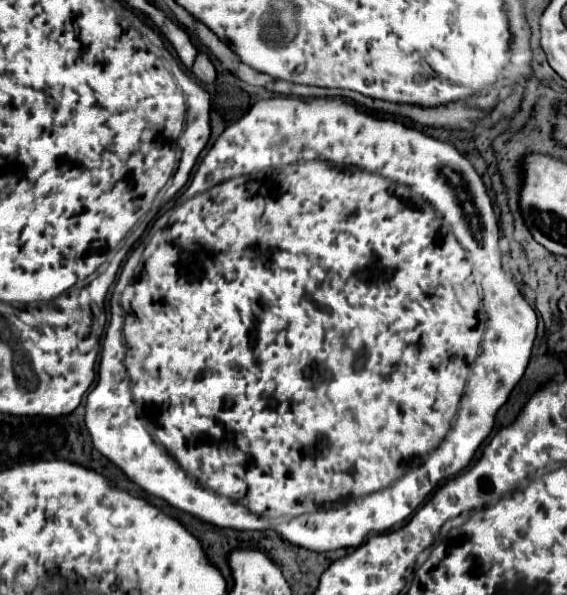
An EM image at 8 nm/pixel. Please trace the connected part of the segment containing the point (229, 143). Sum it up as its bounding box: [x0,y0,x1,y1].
[84,97,538,553]

